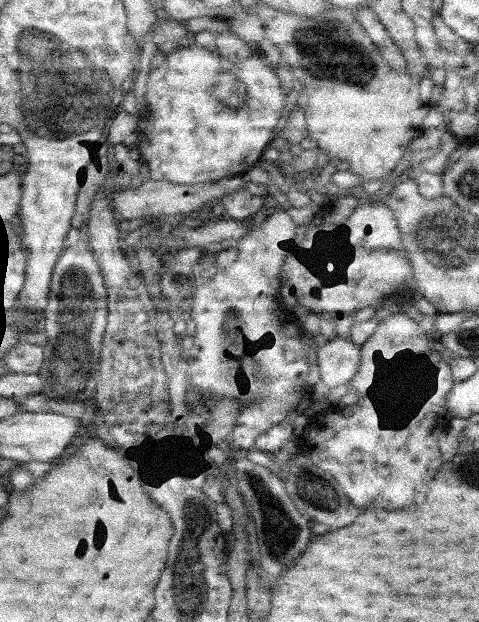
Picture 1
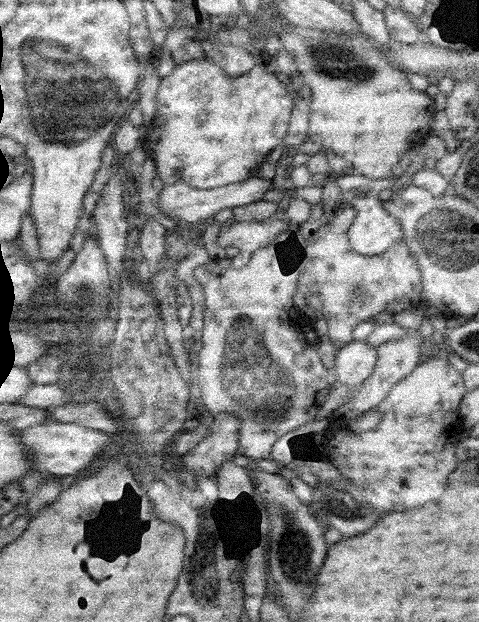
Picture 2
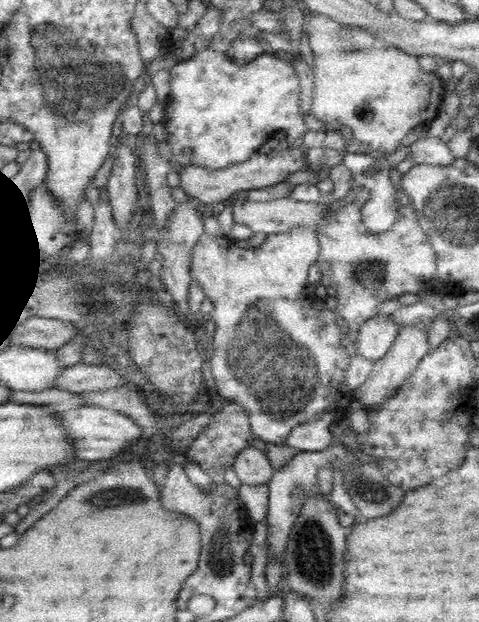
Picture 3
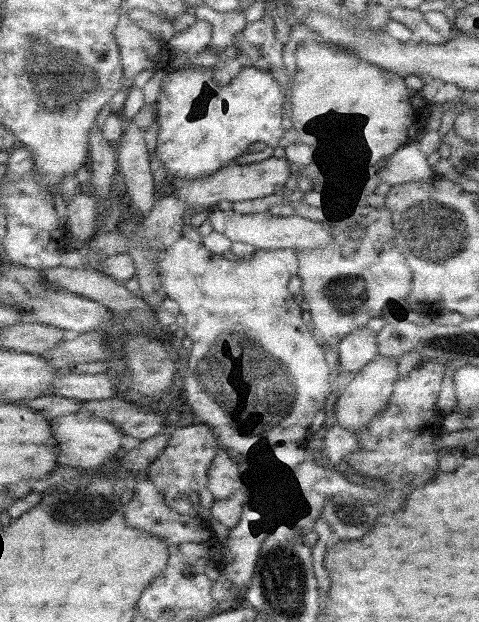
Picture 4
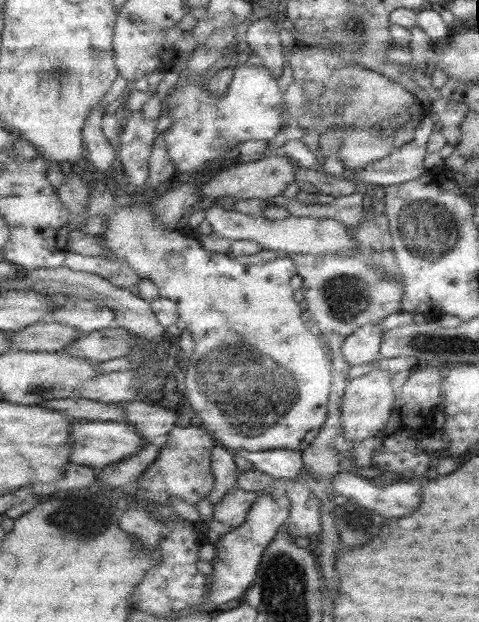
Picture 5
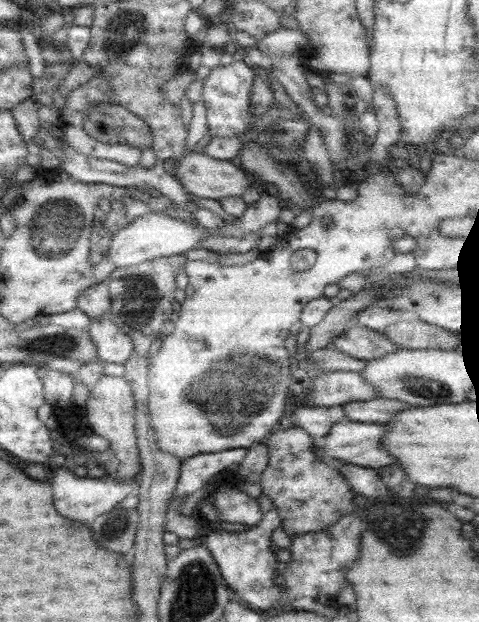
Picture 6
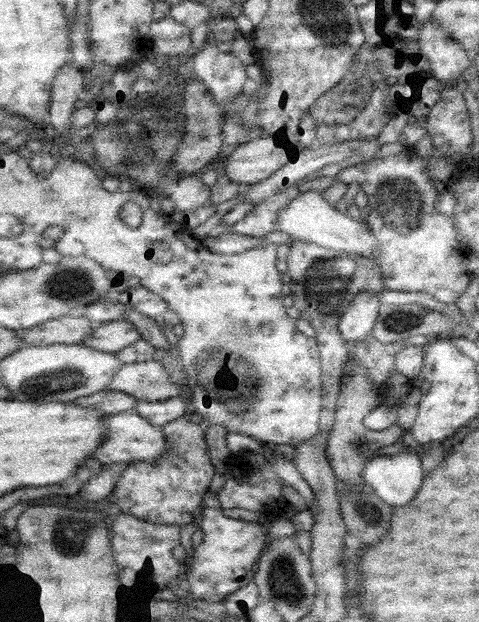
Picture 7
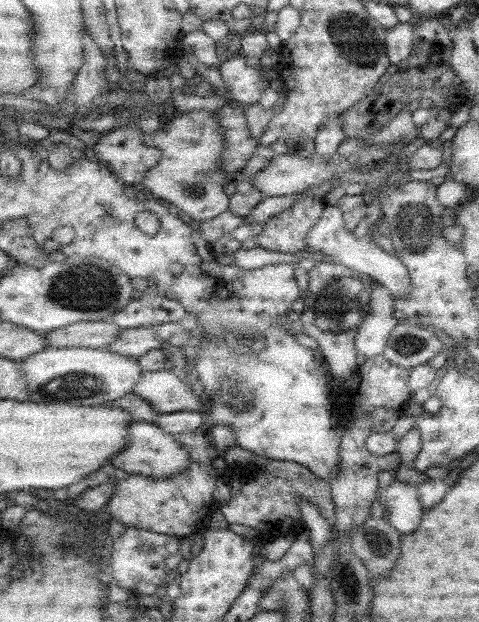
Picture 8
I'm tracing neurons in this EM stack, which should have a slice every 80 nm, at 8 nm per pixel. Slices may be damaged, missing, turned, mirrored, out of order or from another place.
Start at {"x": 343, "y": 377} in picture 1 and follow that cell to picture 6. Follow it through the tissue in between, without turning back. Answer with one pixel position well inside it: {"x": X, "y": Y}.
{"x": 112, "y": 346}

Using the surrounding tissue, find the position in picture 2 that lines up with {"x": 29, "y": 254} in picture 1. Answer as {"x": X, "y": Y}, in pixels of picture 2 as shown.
{"x": 38, "y": 265}

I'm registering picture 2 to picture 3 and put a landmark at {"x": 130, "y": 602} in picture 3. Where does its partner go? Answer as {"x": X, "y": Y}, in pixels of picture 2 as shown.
{"x": 112, "y": 619}

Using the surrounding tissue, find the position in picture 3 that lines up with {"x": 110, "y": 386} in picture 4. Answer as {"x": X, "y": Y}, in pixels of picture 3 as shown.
{"x": 136, "y": 378}

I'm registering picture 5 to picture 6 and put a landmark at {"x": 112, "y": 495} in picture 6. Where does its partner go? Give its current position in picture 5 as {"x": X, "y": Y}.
{"x": 366, "y": 495}

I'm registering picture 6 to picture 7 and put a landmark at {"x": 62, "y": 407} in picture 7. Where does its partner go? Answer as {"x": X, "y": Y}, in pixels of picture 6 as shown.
{"x": 408, "y": 411}

